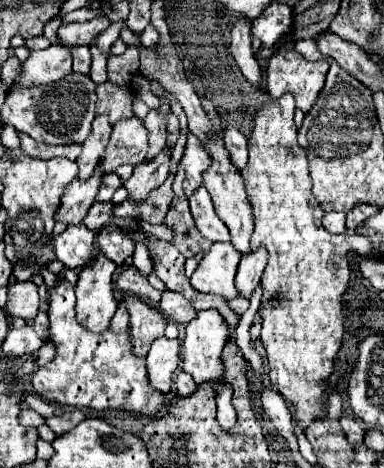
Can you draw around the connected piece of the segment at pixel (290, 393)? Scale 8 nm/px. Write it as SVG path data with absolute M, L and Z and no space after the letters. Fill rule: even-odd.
M282 95L280 99L276 101L270 101L266 105L262 105L258 111L256 111L256 119L254 119L254 127L252 127L252 135L248 139L248 151L250 151L250 159L248 159L248 165L244 167L242 171L242 177L244 177L244 183L246 183L246 193L248 193L248 203L254 211L254 233L252 233L252 241L250 241L250 247L252 251L256 251L258 247L264 247L268 251L268 265L264 269L264 275L262 275L262 309L260 309L260 317L262 317L262 343L266 347L266 363L268 363L268 377L270 377L270 383L276 391L282 393L282 397L294 405L296 409L296 421L298 421L298 427L302 429L302 433L306 431L306 427L310 425L310 421L314 419L322 419L326 415L326 397L328 397L328 391L330 391L330 375L334 373L334 357L336 353L340 351L340 345L342 345L342 335L344 335L344 317L342 317L342 295L344 295L348 288L350 270L346 270L345 257L350 251L356 251L356 253L364 253L368 251L368 243L364 243L364 239L360 239L360 235L352 233L352 235L344 234L332 234L328 233L320 219L324 215L324 211L320 209L320 205L316 203L316 197L312 195L312 179L310 179L310 173L308 173L308 159L306 159L306 153L304 149L298 145L296 141L296 127L294 127L294 99L292 95ZM272 301L278 301L278 305L272 305Z

